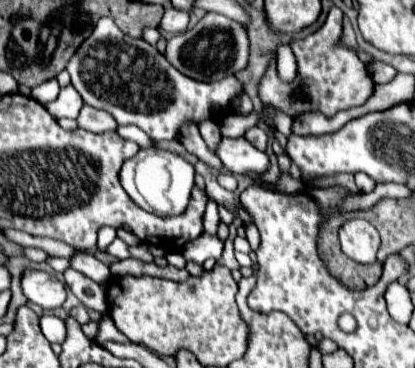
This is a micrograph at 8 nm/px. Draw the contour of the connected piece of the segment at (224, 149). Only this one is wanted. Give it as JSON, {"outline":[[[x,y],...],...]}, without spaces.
{"outline":[[[223,137],[215,149],[215,155],[231,173],[245,175],[247,171],[255,171],[259,175],[269,167],[269,157],[263,151],[255,149],[245,137]]]}

